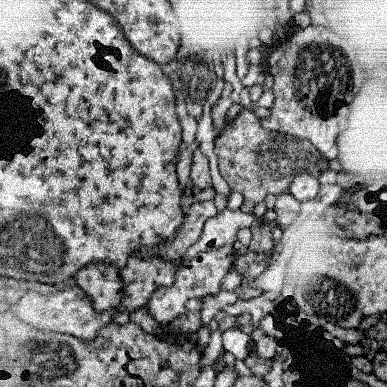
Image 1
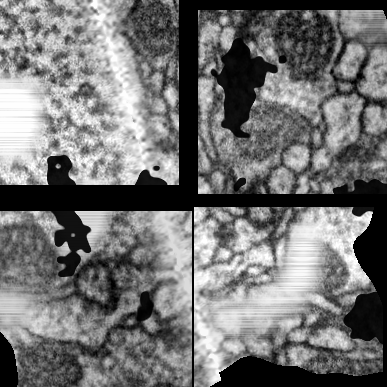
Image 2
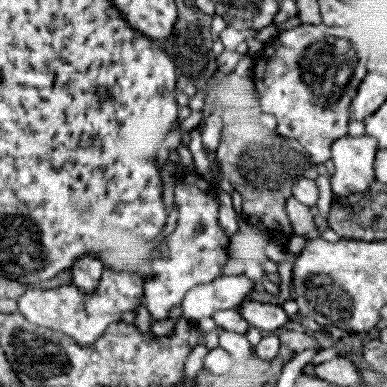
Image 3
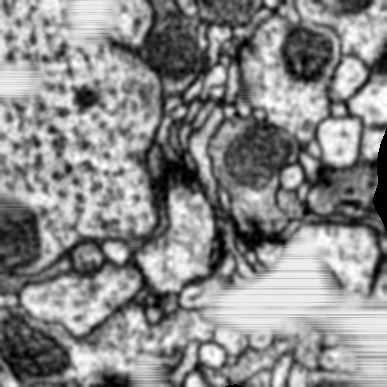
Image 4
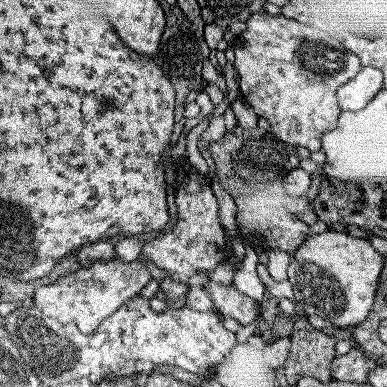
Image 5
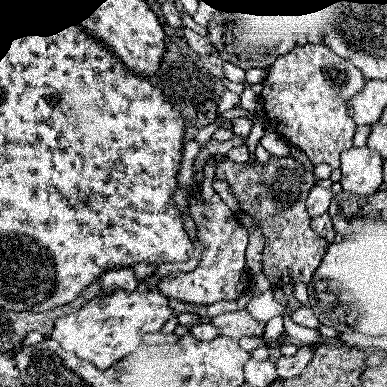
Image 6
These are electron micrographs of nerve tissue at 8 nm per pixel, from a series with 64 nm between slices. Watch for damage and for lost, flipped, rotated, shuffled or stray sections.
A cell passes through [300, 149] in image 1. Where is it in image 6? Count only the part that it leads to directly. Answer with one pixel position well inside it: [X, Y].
[291, 254]

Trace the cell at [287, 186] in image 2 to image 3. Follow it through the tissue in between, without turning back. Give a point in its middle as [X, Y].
[300, 216]

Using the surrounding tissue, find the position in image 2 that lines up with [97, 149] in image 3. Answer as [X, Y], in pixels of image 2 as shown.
[72, 132]

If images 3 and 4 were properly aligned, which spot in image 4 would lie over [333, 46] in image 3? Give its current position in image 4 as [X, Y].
[308, 39]

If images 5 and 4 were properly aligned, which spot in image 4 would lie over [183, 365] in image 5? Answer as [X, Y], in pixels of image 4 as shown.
[175, 362]

